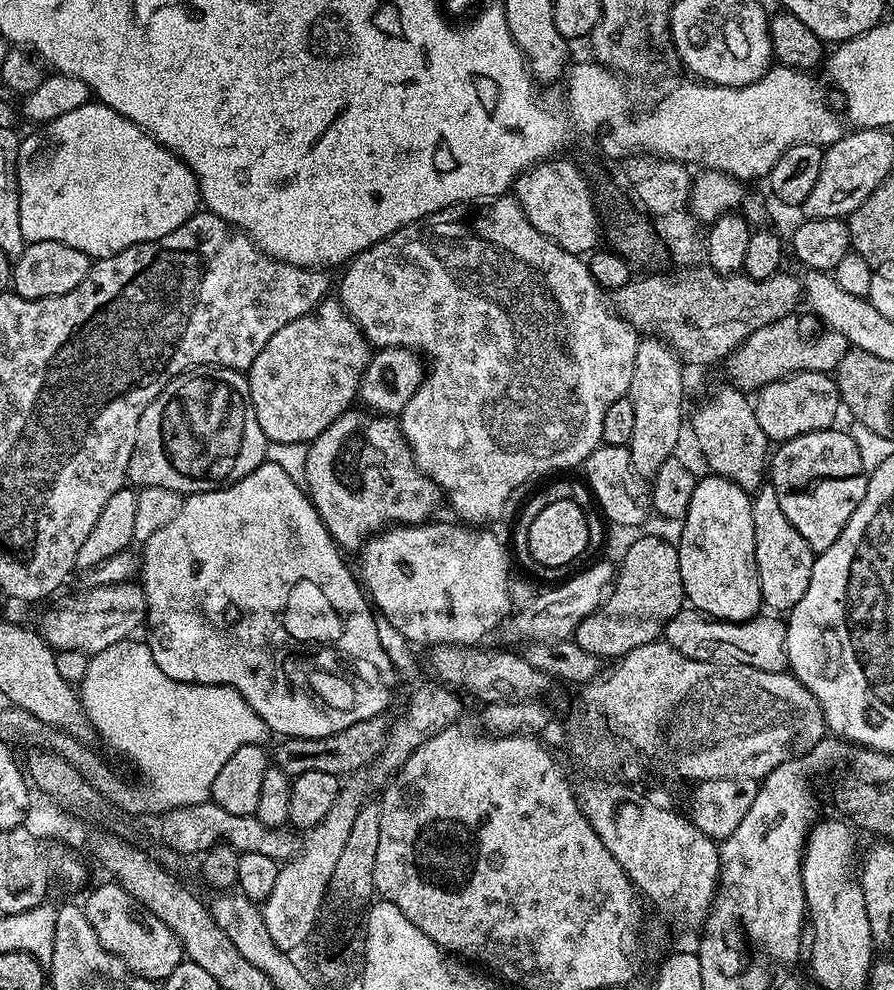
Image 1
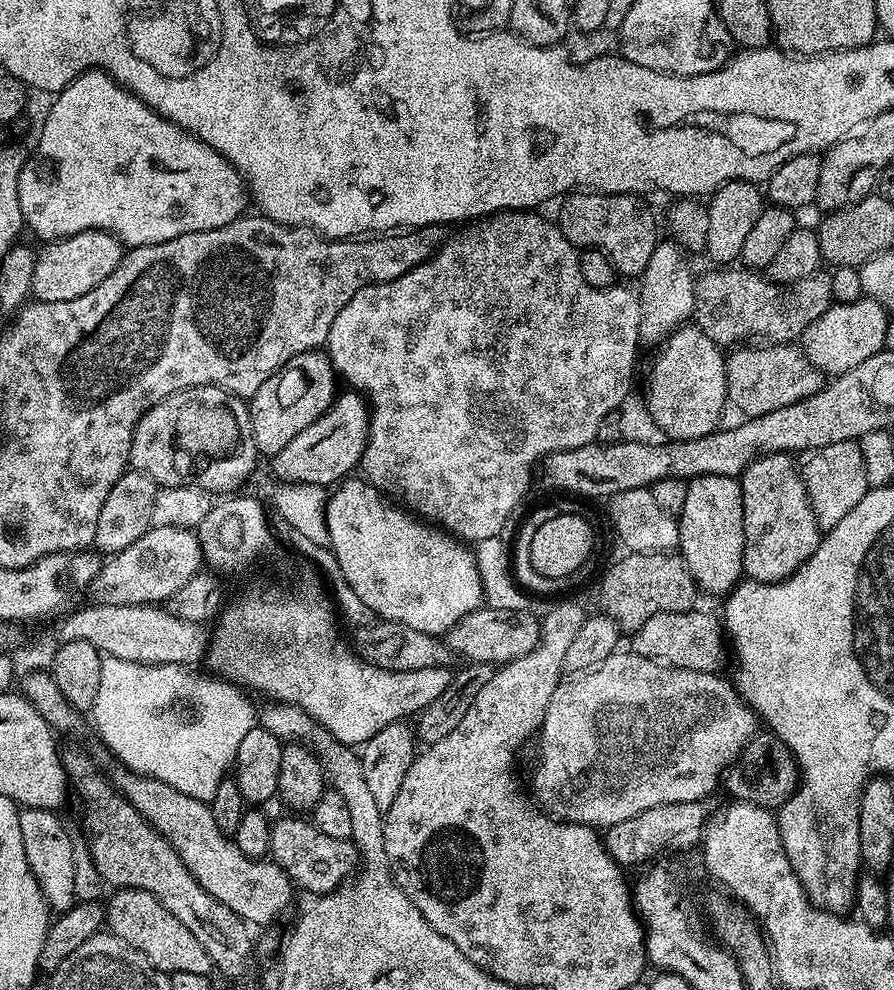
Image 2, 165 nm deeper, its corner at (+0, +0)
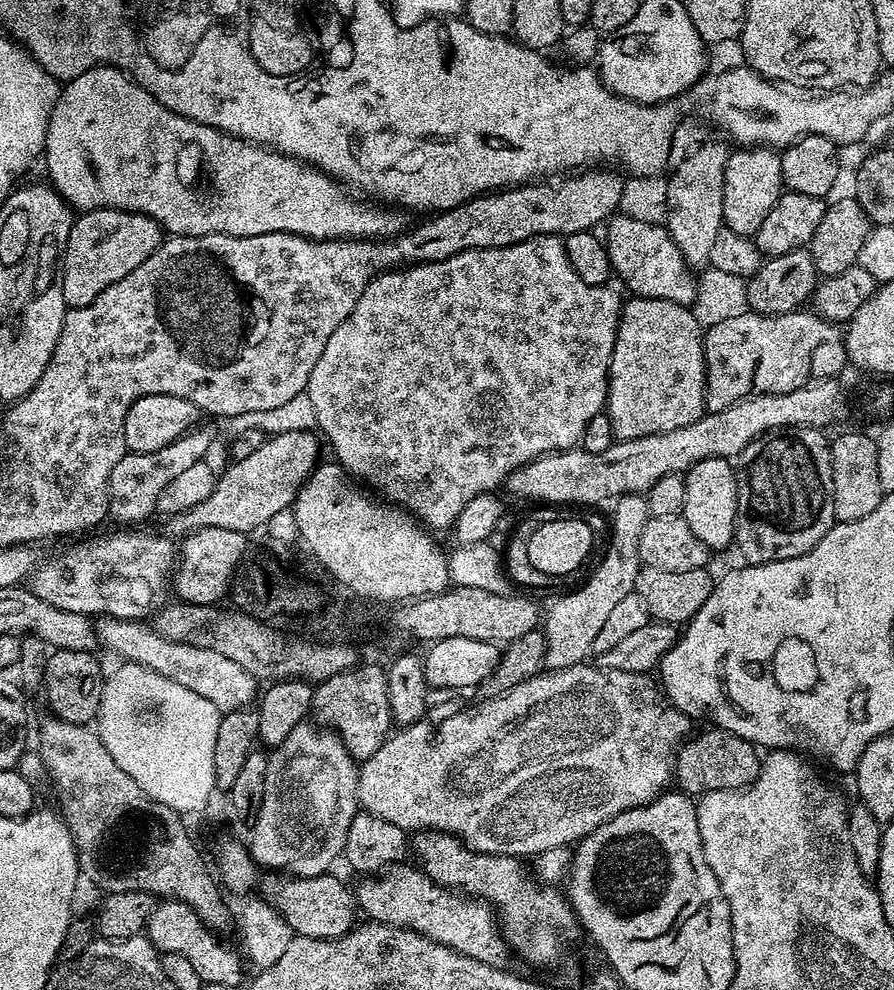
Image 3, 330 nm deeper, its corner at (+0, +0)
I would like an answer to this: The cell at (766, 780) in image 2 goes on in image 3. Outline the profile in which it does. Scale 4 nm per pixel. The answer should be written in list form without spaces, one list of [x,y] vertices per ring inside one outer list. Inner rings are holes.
[[[712,726],[709,729],[701,736],[685,739],[674,761],[674,780],[680,783],[677,784],[679,791],[693,798],[705,796],[708,792],[734,792],[746,788],[755,782],[760,773],[762,756],[757,745],[722,728]]]

